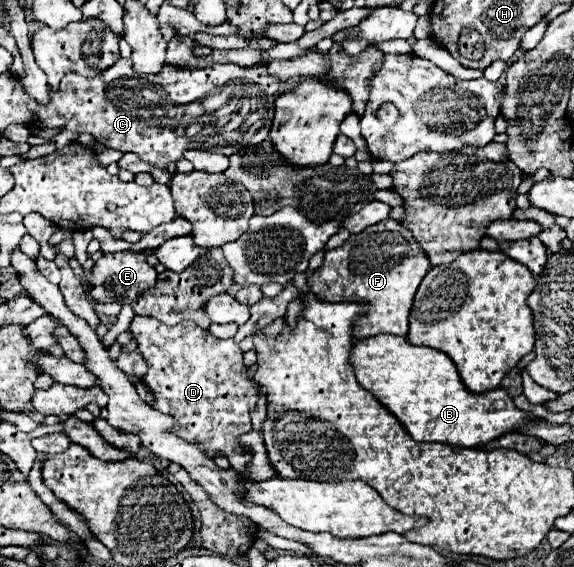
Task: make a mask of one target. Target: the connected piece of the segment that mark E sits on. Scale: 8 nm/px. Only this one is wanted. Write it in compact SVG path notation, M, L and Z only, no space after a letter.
M124 250L114 254L104 254L92 268L92 274L88 278L88 294L98 304L118 302L118 304L132 304L144 290L152 288L156 284L156 270L146 262L144 252Z

